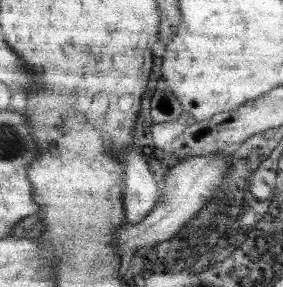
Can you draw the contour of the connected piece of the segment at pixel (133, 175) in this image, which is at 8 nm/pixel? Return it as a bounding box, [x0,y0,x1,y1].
[122,145,162,222]

